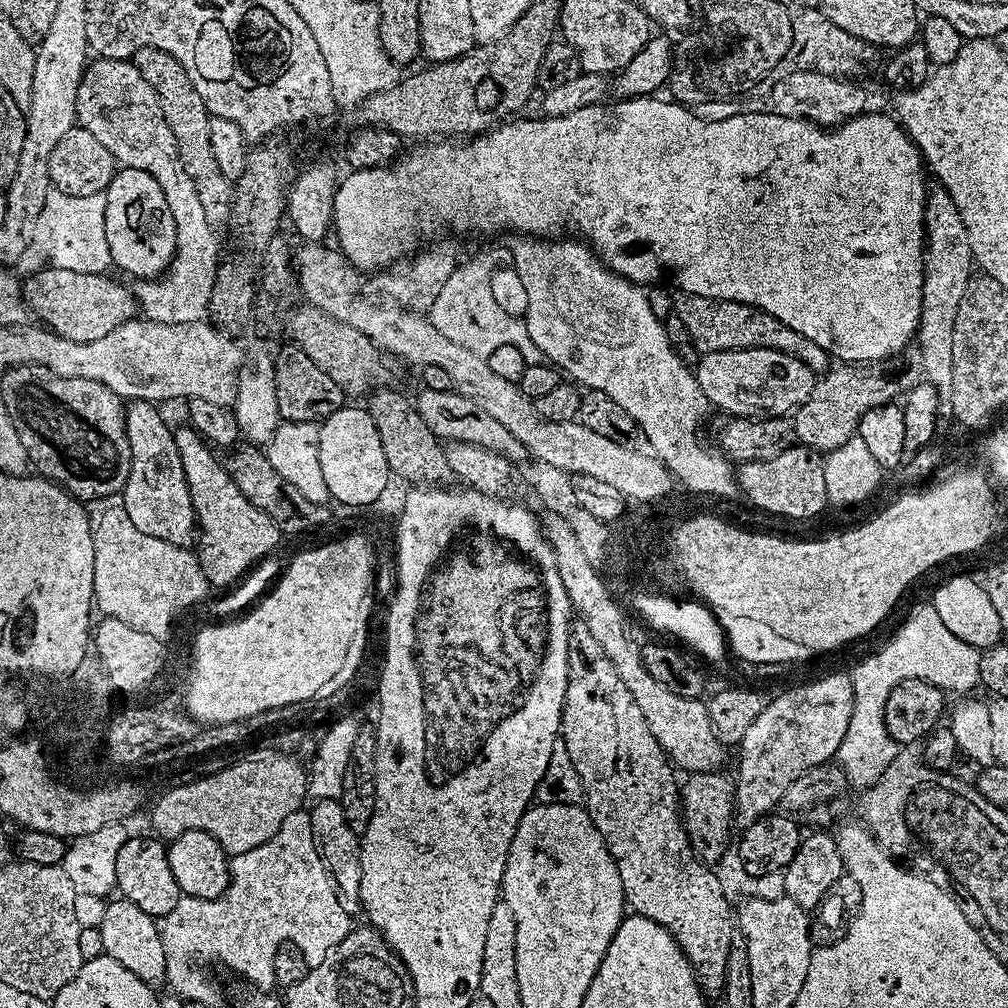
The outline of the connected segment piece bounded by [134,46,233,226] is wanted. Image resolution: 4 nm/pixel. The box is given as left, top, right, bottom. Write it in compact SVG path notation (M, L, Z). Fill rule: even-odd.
M137 48L134 63L158 96L162 106L162 114L170 126L170 134L174 134L176 149L182 162L182 170L194 182L194 190L198 190L198 202L202 202L204 217L214 226L229 219L232 210L233 185L218 170L218 162L214 162L214 154L210 151L210 113L208 107L190 82L186 70L168 52L157 48Z

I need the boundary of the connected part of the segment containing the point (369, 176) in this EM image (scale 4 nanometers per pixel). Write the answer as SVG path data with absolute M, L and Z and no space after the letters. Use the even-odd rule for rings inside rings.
M638 96L638 97L635 97L635 98L620 98L620 99L617 99L617 100L616 100L616 101L615 101L615 102L616 102L616 103L617 103L617 104L608 104L608 103L609 103L609 102L601 102L601 103L598 103L598 104L591 104L591 105L590 105L590 106L586 106L586 107L585 107L585 108L579 108L579 109L578 109L578 110L574 110L574 111L573 111L573 112L572 112L572 113L570 113L570 114L569 114L569 115L568 115L568 116L544 116L544 117L543 117L543 118L539 118L539 119L540 119L540 120L520 120L520 119L521 119L521 118L512 118L512 119L509 119L509 120L508 120L508 121L507 121L507 122L505 122L505 123L503 123L503 124L497 124L497 125L496 125L496 127L494 127L494 128L490 128L490 129L488 129L488 131L487 131L487 132L485 132L485 133L483 133L483 134L476 134L476 135L473 135L473 136L472 136L472 137L471 137L471 138L468 138L468 139L465 139L465 140L464 140L464 141L463 141L463 142L460 142L460 143L457 143L457 144L460 144L460 145L458 145L458 146L457 146L457 148L455 148L455 146L454 146L454 145L452 145L452 144L455 144L455 143L452 143L452 142L424 142L424 143L421 143L421 144L420 144L420 145L419 145L419 146L416 146L416 147L413 147L413 148L416 148L416 149L414 149L414 150L413 150L413 152L412 152L412 153L410 153L410 154L409 154L409 156L404 156L404 157L402 157L402 158L401 158L401 160L399 160L399 158L396 158L396 159L393 159L393 160L392 160L392 161L391 161L391 163L389 163L389 164L388 164L388 165L387 165L387 166L381 166L381 167L379 167L379 168L362 168L362 169L359 169L359 170L352 170L352 171L349 171L349 172L348 172L348 173L347 173L347 174L348 174L348 175L349 175L349 176L348 176L348 177L346 177L346 178L345 178L345 180L344 180L344 177L343 177L343 179L341 179L341 180L340 180L340 181L339 181L339 184L338 184L338 187L337 187L337 189L336 189L336 197L335 197L335 198L334 198L334 202L333 202L333 203L332 203L332 214L333 214L333 217L334 217L334 236L335 236L335 232L336 232L336 236L337 236L337 238L338 238L338 239L340 239L340 244L339 244L339 243L338 243L338 248L339 248L339 251L341 251L341 252L343 252L343 254L344 254L344 257L345 257L345 259L347 259L347 260L348 260L348 262L349 262L349 264L351 264L351 265L352 265L352 267L353 267L353 268L355 268L355 269L357 269L357 270L359 270L359 271L360 271L360 272L361 272L361 273L364 273L364 274L369 274L369 273L368 273L368 272L372 272L372 274L376 274L376 273L379 273L379 272L380 272L380 271L381 271L381 270L384 270L384 269L387 269L387 268L388 268L388 267L389 267L389 266L392 266L392 265L395 265L395 264L396 264L396 263L397 263L397 262L400 262L400 261L403 261L403 260L404 260L404 259L405 259L405 257L407 257L407 256L408 256L408 255L409 255L409 254L412 254L412 253L415 253L415 252L416 252L416 251L417 251L417 248L418 248L418 245L419 245L419 244L420 244L420 243L418 243L418 242L419 242L419 240L420 240L420 235L422 235L422 234L423 234L423 232L424 232L424 220L425 220L425 222L426 222L426 223L428 223L428 224L432 224L432 223L436 223L436 224L437 224L437 226L438 226L438 227L440 227L440 228L453 228L453 230L451 230L451 231L452 231L452 232L453 232L453 233L456 233L456 234L461 234L461 233L460 233L460 232L500 232L500 231L502 231L502 230L503 230L503 228L509 228L509 230L510 230L510 231L512 231L512 232L520 232L520 233L516 233L516 234L523 234L523 235L524 235L524 236L525 236L525 237L528 237L528 238L556 238L556 237L559 237L559 236L560 236L560 235L561 235L561 234L564 234L564 233L567 233L567 232L564 232L564 231L566 231L566 230L567 230L567 228L573 228L573 230L574 230L574 231L576 231L576 232L581 232L581 234L580 234L580 233L576 233L576 234L579 234L579 235L580 235L580 236L581 236L581 237L583 237L583 239L584 239L584 240L585 240L585 241L587 241L587 243L588 243L588 244L589 244L589 245L590 245L590 247L591 247L591 249L592 249L592 251L593 251L593 252L595 252L595 253L596 253L596 255L597 255L597 256L599 256L599 258L600 258L600 260L601 260L601 261L602 261L602 262L603 262L603 263L604 263L604 264L607 264L607 265L608 265L608 267L609 267L609 268L611 268L611 269L612 269L612 271L613 271L613 272L617 272L617 274L618 274L618 275L619 275L619 276L625 276L625 278L626 278L626 279L627 279L627 280L630 280L630 281L632 281L632 283L634 283L634 284L638 284L638 285L641 285L641 286L652 286L652 285L655 285L655 284L656 284L656 283L657 283L657 282L660 282L660 281L663 281L663 280L660 280L660 279L662 279L662 278L663 278L663 276L672 276L672 280L673 280L673 282L674 282L674 283L676 283L676 284L677 284L677 285L676 285L676 286L675 286L675 287L676 287L676 288L677 288L677 289L679 289L679 291L681 291L681 292L689 292L689 293L690 293L690 294L702 294L702 295L703 295L703 296L705 296L705 297L706 297L706 298L722 298L722 299L723 299L723 300L737 300L737 301L738 301L738 302L742 302L742 303L743 303L743 304L754 304L754 305L756 305L756 307L757 307L757 308L761 308L761 309L762 309L762 310L766 310L766 311L767 311L767 312L769 312L769 313L770 313L770 314L774 314L774 318L778 318L778 319L779 319L779 320L781 320L781 321L782 321L782 322L786 322L786 326L790 326L790 327L791 327L791 328L793 328L793 329L794 329L794 330L798 330L798 334L806 334L806 338L810 338L810 339L811 339L811 340L813 340L813 341L814 341L814 342L818 342L818 346L822 346L822 347L823 347L823 348L825 348L825 349L826 349L826 350L827 350L827 351L828 351L828 352L829 352L829 353L830 353L830 354L831 354L831 355L832 355L832 356L833 356L833 357L835 357L835 359L836 359L836 360L837 360L837 361L840 361L840 362L884 362L884 361L887 361L887 359L886 359L886 358L887 358L887 356L892 356L892 355L894 355L894 354L895 354L895 352L900 352L900 351L902 351L902 350L903 350L903 348L904 348L904 347L906 347L906 346L907 346L907 344L908 344L908 339L910 339L910 341L911 341L911 340L912 340L912 339L913 339L913 337L915 337L915 336L916 336L916 335L917 335L917 324L918 324L918 322L919 322L919 318L920 318L920 292L921 292L921 290L922 290L922 286L923 286L923 254L924 254L924 243L925 243L925 231L924 231L924 204L925 204L925 197L926 197L926 187L925 187L925 188L924 188L924 172L925 172L925 176L926 176L926 165L925 165L925 163L924 163L924 161L923 161L923 159L922 159L922 157L921 157L921 155L920 155L920 152L919 152L919 150L918 150L918 149L917 149L917 148L916 148L916 144L915 144L915 142L914 142L914 141L913 141L913 140L912 140L912 139L910 139L910 137L908 137L908 134L907 134L907 132L905 132L905 131L904 131L904 129L903 129L903 128L901 128L901 127L900 127L900 125L899 125L899 123L897 123L897 121L896 121L896 120L895 120L895 119L893 119L893 117L892 117L892 116L891 116L891 115L888 115L888 116L889 116L889 117L888 117L888 116L883 116L883 114L882 114L882 113L880 113L880 112L872 112L872 111L873 111L873 110L868 110L868 111L865 111L865 112L864 112L864 113L863 113L863 114L861 114L861 115L858 115L858 116L853 116L853 117L852 117L852 119L850 119L850 120L845 120L845 121L844 121L844 123L843 123L843 124L838 124L838 125L835 125L835 127L833 127L833 128L832 128L832 129L831 129L831 130L825 130L825 129L824 129L824 128L823 128L823 127L821 127L821 125L818 125L818 124L811 124L811 123L810 123L810 121L809 121L809 120L799 120L799 119L798 119L798 118L790 118L790 117L789 117L789 116L779 116L779 114L777 114L777 113L776 113L776 112L773 112L773 111L771 111L771 110L765 110L765 112L749 112L749 110L743 110L743 111L742 111L742 112L740 112L740 113L738 113L738 115L737 115L737 116L736 116L736 117L730 117L730 118L726 118L726 119L725 119L725 120L724 120L724 121L705 121L705 120L703 120L703 119L702 119L702 117L700 117L700 116L698 116L698 115L696 115L696 113L695 113L695 111L692 111L692 110L689 110L689 109L688 109L688 108L687 108L687 107L685 107L685 105L683 105L683 104L681 104L681 103L679 103L679 102L671 102L671 103L672 103L672 104L667 104L667 102L666 102L666 101L664 101L664 100L656 100L656 99L660 99L660 98L653 98L653 97L652 97L652 96Z

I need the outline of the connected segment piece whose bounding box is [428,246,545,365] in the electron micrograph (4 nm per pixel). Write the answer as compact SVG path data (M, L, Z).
M505 246L501 251L484 250L468 262L461 261L447 282L444 282L444 287L428 311L429 320L450 342L455 342L484 359L499 346L510 345L519 350L525 365L545 363L544 355L530 338L523 319L507 314L491 293L490 278L499 267L514 269L513 250L510 246Z

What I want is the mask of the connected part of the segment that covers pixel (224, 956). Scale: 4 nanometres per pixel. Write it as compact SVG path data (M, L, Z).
M297 810L282 822L282 826L266 843L254 850L237 852L231 857L228 866L228 888L218 898L194 898L181 895L179 902L162 917L158 924L162 938L162 950L166 954L167 987L172 987L183 1001L201 1002L211 1006L218 998L215 984L192 964L206 964L215 959L229 964L236 972L241 972L245 981L258 988L271 989L276 984L274 978L274 950L282 942L293 940L306 954L309 965L322 962L326 954L354 927L353 917L342 910L332 886L332 877L324 867L322 858L314 846L314 834L310 826L310 815L307 811Z

